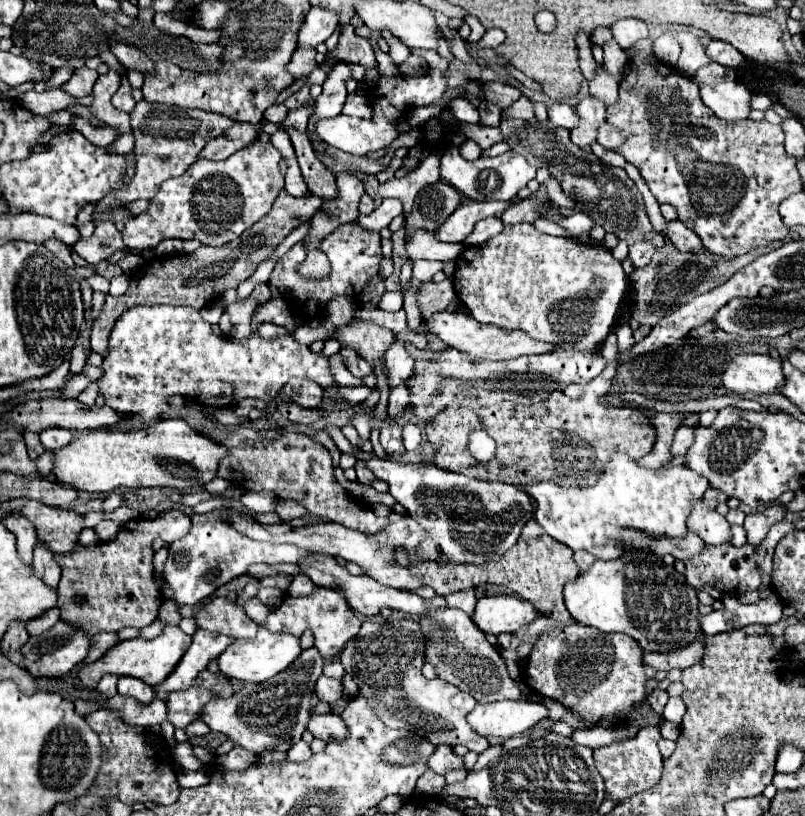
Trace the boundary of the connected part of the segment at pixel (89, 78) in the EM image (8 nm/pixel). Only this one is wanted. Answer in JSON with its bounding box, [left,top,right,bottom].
[60,66,98,98]

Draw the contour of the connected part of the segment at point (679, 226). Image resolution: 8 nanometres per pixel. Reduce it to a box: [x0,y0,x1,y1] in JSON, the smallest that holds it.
[666,220,704,254]

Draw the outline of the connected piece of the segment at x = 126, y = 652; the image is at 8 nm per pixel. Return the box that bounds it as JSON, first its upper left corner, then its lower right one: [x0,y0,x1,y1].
[78,626,192,688]

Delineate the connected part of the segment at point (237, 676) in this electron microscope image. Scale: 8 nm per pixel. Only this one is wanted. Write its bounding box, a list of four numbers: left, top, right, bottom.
[218,628,302,684]

